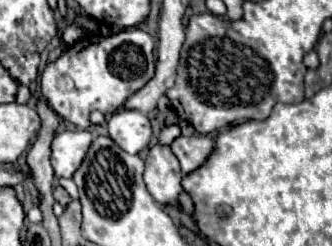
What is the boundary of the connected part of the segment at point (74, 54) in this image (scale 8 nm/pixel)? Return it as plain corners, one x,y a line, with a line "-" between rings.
127,28
113,36
83,36
79,42
69,46
55,62
49,62
41,74
41,94
51,110
55,110
65,122
77,128
91,126
91,112
101,110
103,114
113,114
123,106
123,102
133,96
139,88
143,88
155,74
155,58
153,58
155,38
139,28

